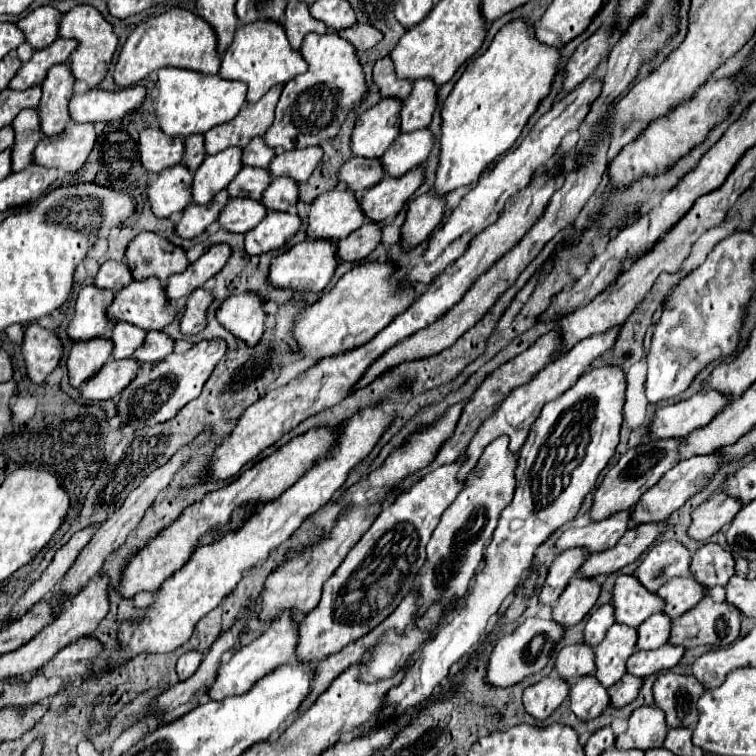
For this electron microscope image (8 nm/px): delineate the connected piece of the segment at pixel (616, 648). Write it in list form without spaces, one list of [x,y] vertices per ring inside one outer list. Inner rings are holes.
[[[613,624],[603,642],[595,648],[595,678],[599,684],[605,688],[613,686],[623,678],[625,662],[627,658],[635,652],[635,642],[637,642],[637,630],[627,628],[623,624]]]

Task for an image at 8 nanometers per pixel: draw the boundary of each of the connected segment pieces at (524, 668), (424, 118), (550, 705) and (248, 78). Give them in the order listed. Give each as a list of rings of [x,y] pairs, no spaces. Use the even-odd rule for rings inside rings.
[[[527,618],[521,626],[517,626],[517,630],[513,634],[507,634],[497,640],[497,644],[489,656],[489,664],[487,664],[487,684],[507,688],[509,684],[519,684],[523,678],[541,672],[551,656],[553,646],[563,638],[563,632],[565,630],[559,624],[555,624],[553,620]],[[535,638],[537,638],[537,642],[541,642],[539,646],[535,646]]]
[[[415,80],[413,90],[403,100],[399,112],[399,130],[403,134],[425,128],[437,106],[437,86],[431,80]]]
[[[547,676],[523,692],[523,706],[535,720],[545,720],[567,696],[569,684],[563,684],[559,676]]]
[[[257,20],[253,24],[247,24],[235,32],[233,44],[227,48],[221,60],[219,76],[225,80],[239,80],[247,84],[247,102],[253,104],[261,100],[269,92],[269,88],[277,84],[287,84],[295,76],[307,72],[307,62],[299,52],[295,52],[285,36],[283,26],[275,22],[263,22]]]

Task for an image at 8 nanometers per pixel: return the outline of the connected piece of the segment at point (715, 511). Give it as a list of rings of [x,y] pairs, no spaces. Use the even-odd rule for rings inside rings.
[[[715,492],[691,512],[691,526],[687,530],[689,538],[707,540],[715,532],[725,530],[739,512],[739,508],[741,504],[737,500],[723,496],[723,492]]]

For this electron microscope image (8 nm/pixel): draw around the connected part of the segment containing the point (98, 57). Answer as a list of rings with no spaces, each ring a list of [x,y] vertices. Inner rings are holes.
[[[75,6],[59,20],[59,36],[61,38],[75,38],[79,44],[71,54],[71,72],[75,80],[87,82],[89,88],[95,88],[107,74],[115,48],[117,48],[117,36],[113,34],[113,26],[93,8],[93,6]]]

